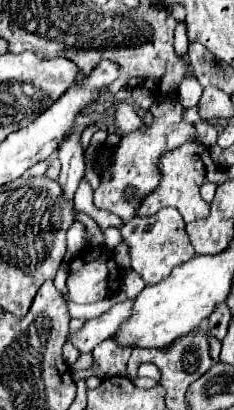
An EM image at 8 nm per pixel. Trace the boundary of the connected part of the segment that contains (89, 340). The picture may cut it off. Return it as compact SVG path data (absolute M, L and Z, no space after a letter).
M127 298L127 300L119 302L119 304L115 304L109 312L101 314L99 318L87 320L85 326L77 334L73 334L71 344L79 352L91 352L103 340L115 336L117 330L121 328L121 324L131 318L131 314L133 314L133 302L135 302L135 298Z

